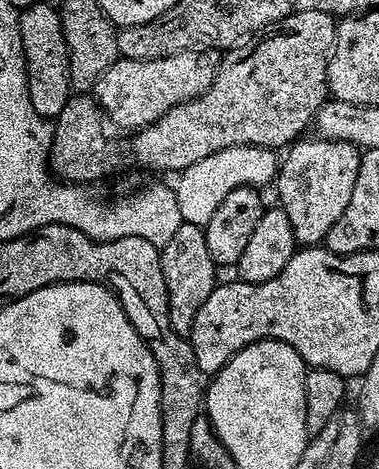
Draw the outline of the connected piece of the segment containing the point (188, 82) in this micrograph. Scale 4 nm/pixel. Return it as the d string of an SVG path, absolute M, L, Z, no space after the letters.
M193 47L191 51L172 53L172 57L156 57L156 61L132 61L120 57L104 72L104 77L96 81L92 95L104 112L105 118L109 119L115 128L123 127L127 133L133 133L139 127L146 127L164 117L164 113L168 113L170 107L200 97L200 93L204 93L212 85L221 64L222 55L216 47Z

